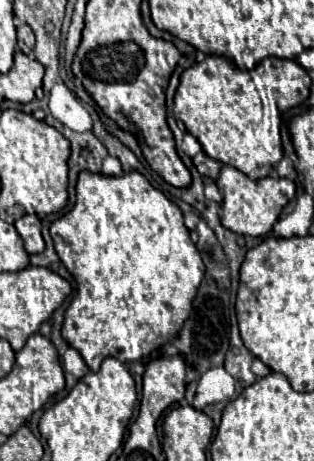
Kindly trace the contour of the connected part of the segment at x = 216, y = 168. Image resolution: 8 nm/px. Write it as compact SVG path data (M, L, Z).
M198 153L192 161L194 161L194 165L196 165L196 169L198 169L200 175L206 175L206 177L210 177L214 181L218 179L220 169L222 169L222 163L220 161L214 161L214 159L206 157L206 153Z

